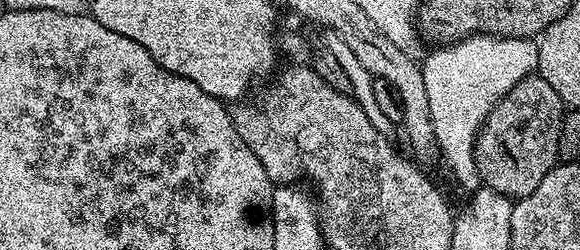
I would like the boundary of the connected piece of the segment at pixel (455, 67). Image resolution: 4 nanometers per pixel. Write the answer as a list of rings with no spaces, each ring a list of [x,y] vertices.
[[[470,35],[458,43],[435,48],[421,62],[424,73],[424,89],[427,90],[428,109],[431,110],[433,135],[437,139],[439,156],[453,179],[468,193],[476,191],[481,184],[475,163],[475,137],[488,113],[509,92],[530,74],[539,63],[539,49],[534,39],[504,39],[492,35]]]

